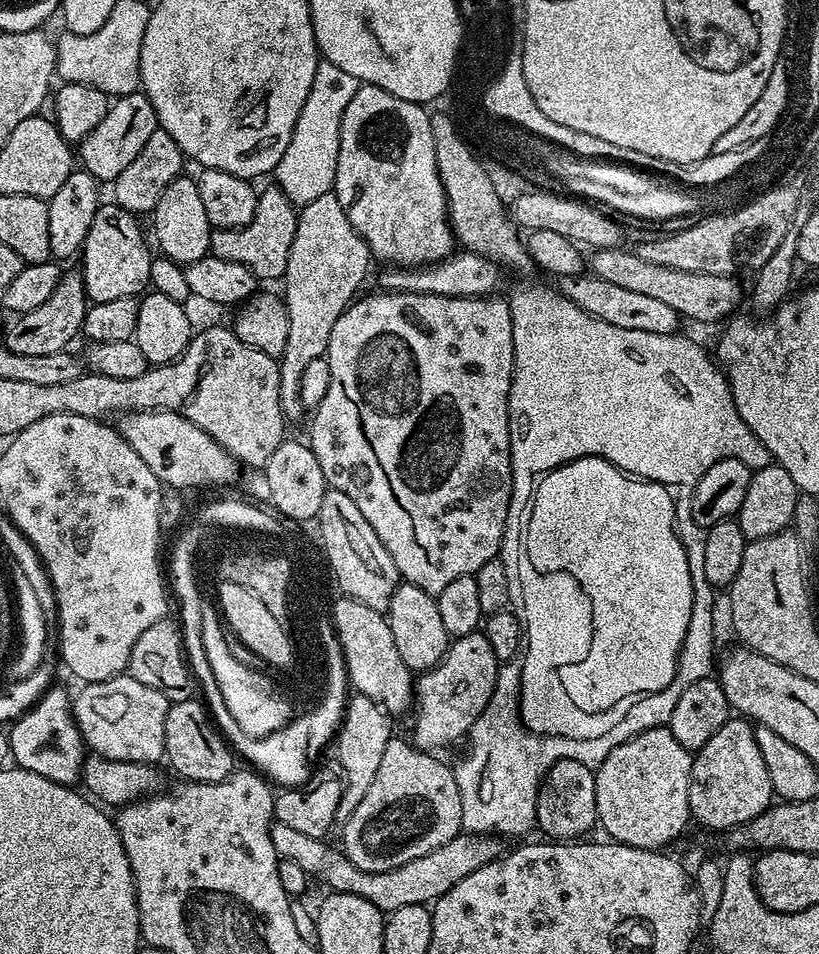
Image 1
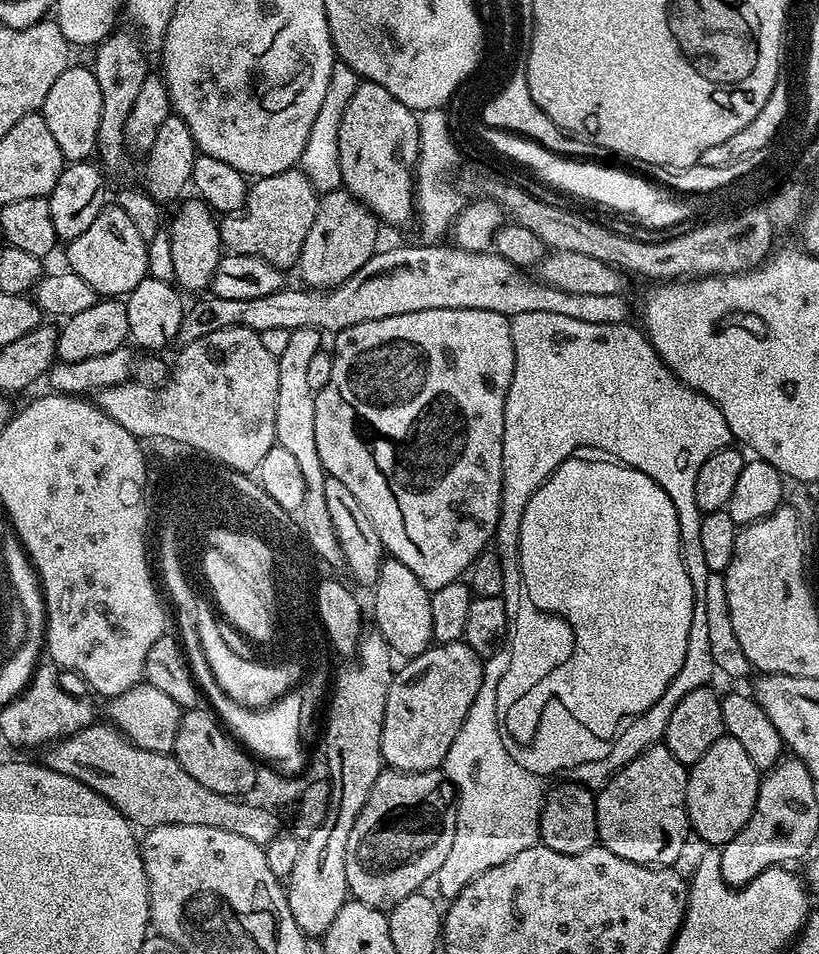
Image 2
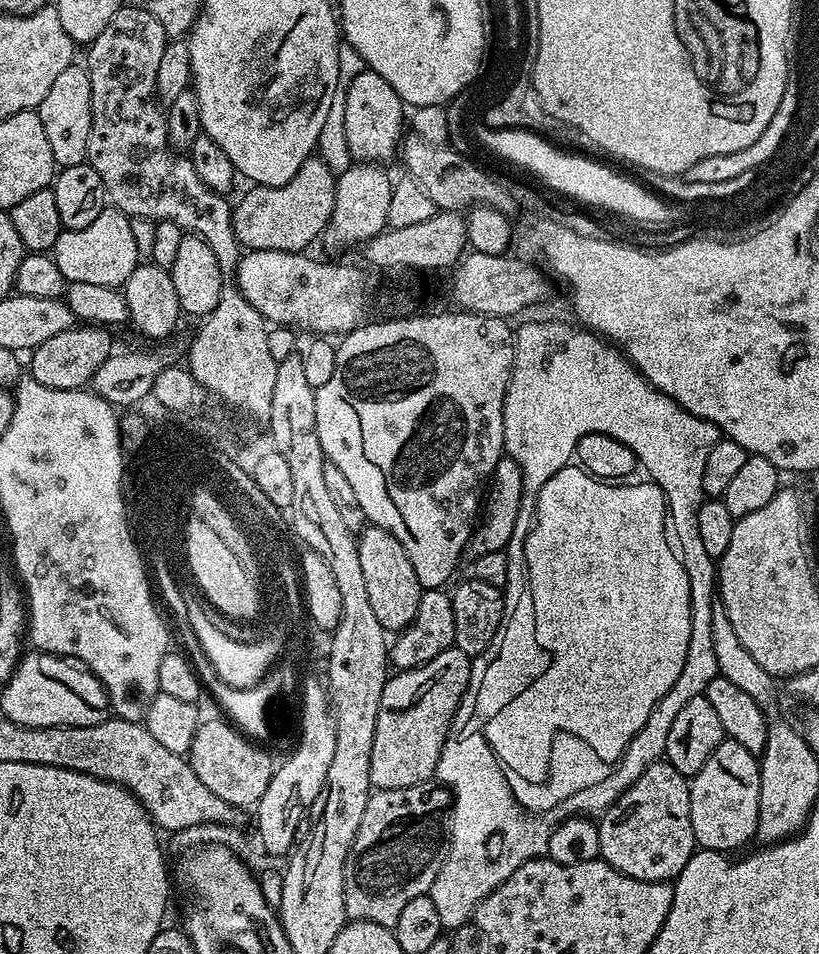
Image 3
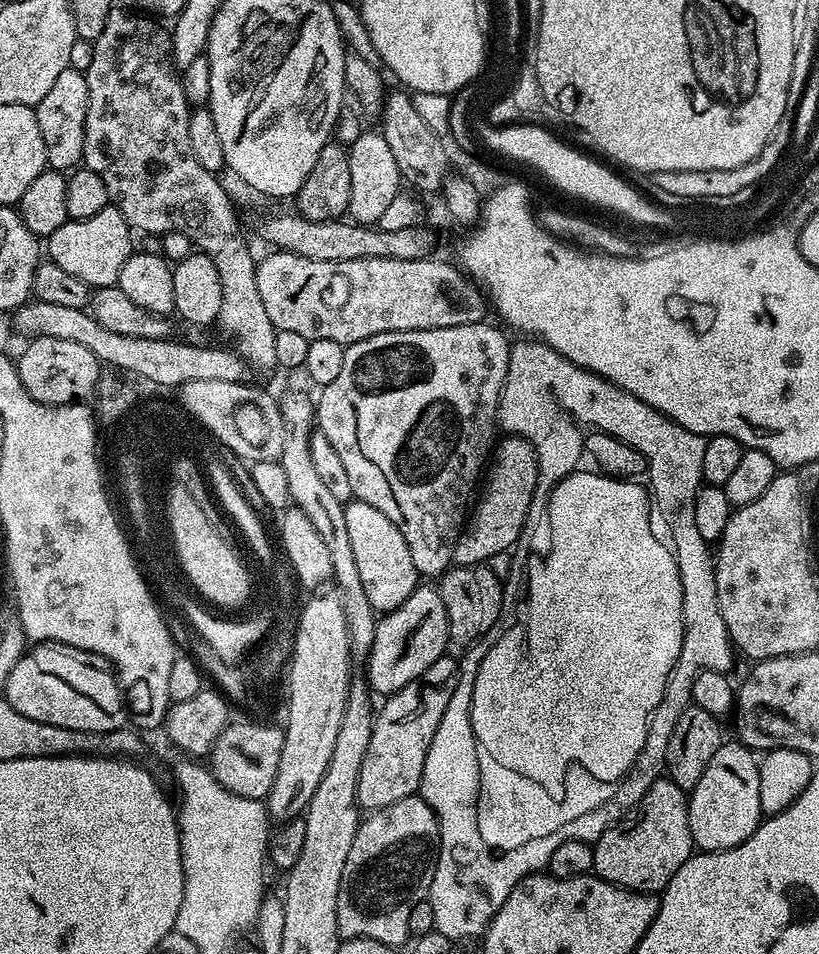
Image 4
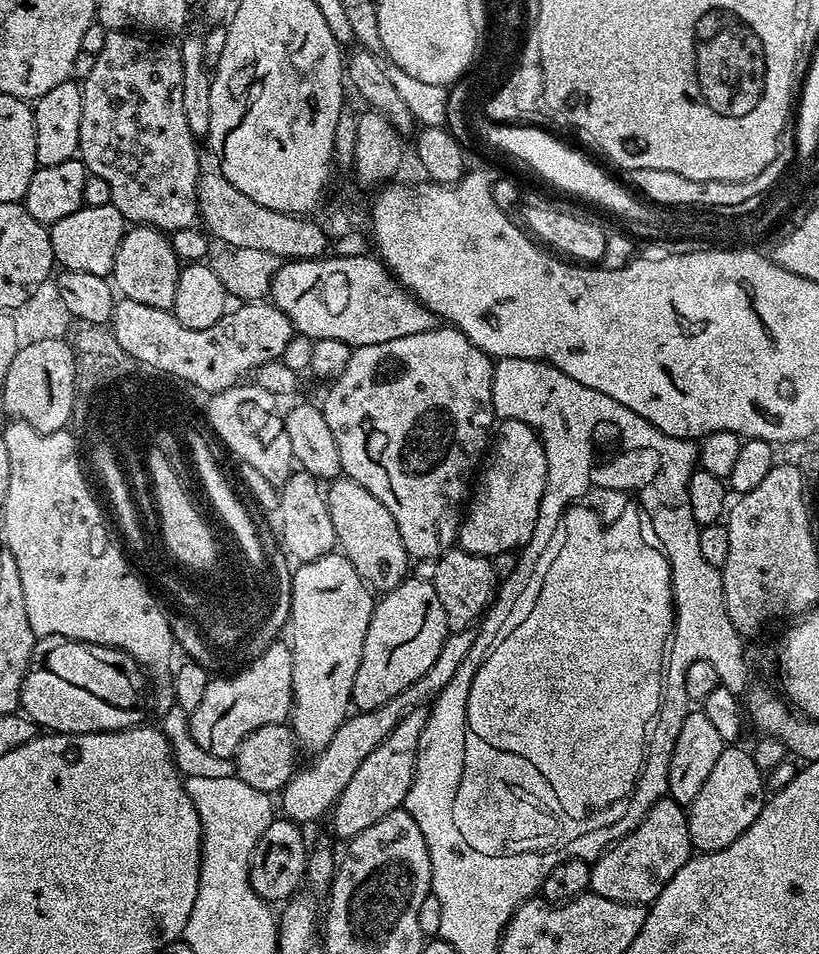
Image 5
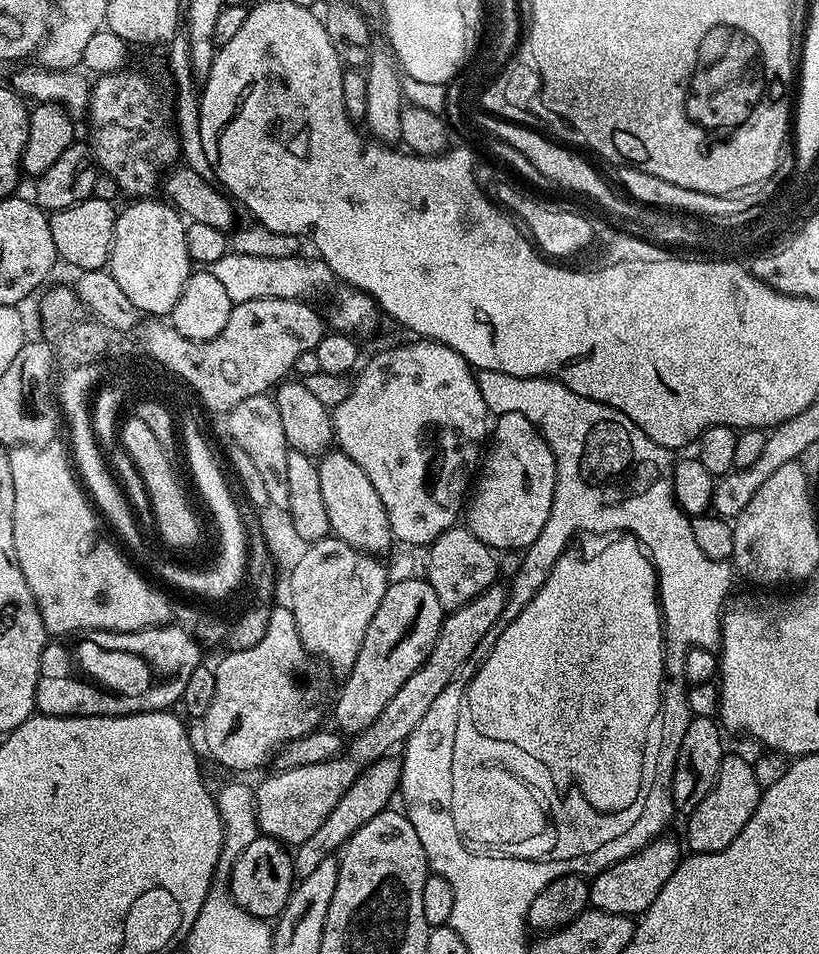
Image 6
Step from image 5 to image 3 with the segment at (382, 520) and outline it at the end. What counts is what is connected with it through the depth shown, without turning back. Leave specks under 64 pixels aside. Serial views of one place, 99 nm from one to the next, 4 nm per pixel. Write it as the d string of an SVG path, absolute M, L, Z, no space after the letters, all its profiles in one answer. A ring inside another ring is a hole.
M365 527L356 541L358 559L362 561L362 575L366 581L366 591L370 597L370 606L382 622L385 632L399 634L408 627L408 623L418 614L418 602L422 591L418 582L418 574L414 574L414 566L410 566L410 558L406 558L406 550L402 550L402 542L381 528Z

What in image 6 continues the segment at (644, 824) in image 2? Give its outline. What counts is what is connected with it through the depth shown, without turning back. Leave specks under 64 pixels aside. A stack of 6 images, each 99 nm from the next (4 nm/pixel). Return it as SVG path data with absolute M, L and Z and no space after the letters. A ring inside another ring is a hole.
M661 834L639 852L626 858L609 863L608 867L591 877L588 885L588 903L591 907L609 912L622 914L633 918L639 917L662 894L662 886L666 886L670 874L680 865L682 851L676 840L671 840L668 834Z

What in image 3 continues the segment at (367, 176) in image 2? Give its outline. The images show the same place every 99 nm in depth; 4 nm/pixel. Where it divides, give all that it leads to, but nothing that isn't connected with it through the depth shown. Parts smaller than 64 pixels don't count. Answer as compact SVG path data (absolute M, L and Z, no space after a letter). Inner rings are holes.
M367 68L362 73L358 74L356 78L354 78L353 82L350 82L347 88L347 98L346 98L346 109L345 109L345 129L346 129L346 142L348 147L350 148L350 152L353 156L353 159L358 162L365 163L385 163L384 160L390 159L396 152L398 152L399 146L401 145L404 130L402 130L403 126L406 126L406 112L404 116L404 111L406 111L406 106L401 99L401 97L397 94L397 91L393 89L392 86L381 75L374 74L371 69Z

